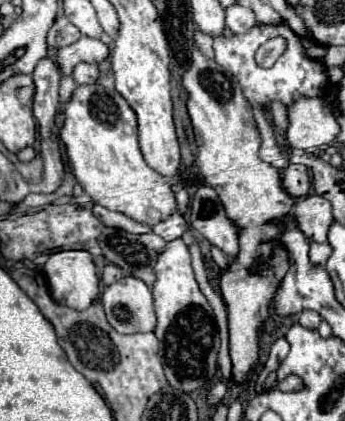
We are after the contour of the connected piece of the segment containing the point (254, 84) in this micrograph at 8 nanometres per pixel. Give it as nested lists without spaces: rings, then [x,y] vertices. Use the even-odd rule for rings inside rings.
[[[283,21],[279,25],[255,25],[251,27],[247,33],[243,35],[235,35],[233,39],[227,37],[217,37],[213,43],[215,49],[215,61],[219,65],[223,65],[231,75],[237,77],[245,99],[249,101],[251,109],[253,109],[253,117],[261,135],[261,149],[259,149],[259,157],[267,163],[271,163],[277,169],[285,169],[289,165],[289,159],[281,153],[279,145],[277,145],[277,137],[275,137],[275,127],[273,127],[273,119],[271,119],[271,103],[277,99],[283,105],[291,105],[301,97],[325,97],[327,93],[327,85],[329,85],[329,77],[327,77],[327,69],[319,59],[313,59],[305,53],[301,37],[295,35],[289,25]],[[271,37],[285,37],[287,39],[287,51],[279,57],[279,65],[273,65],[271,69],[261,69],[255,63],[255,51],[261,43],[265,43]]]

